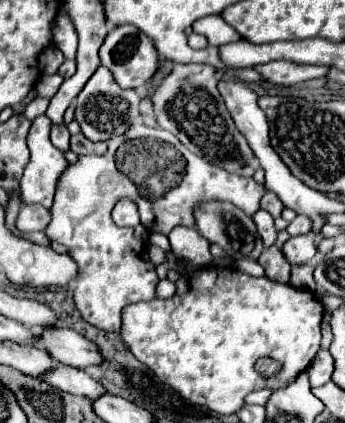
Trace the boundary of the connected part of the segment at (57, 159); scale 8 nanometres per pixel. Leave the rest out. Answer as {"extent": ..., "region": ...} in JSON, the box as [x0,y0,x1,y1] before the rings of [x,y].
{"extent":[21,116,67,208],"region":[[[47,116],[35,118],[27,136],[31,158],[21,178],[23,204],[43,204],[47,208],[53,204],[57,178],[65,170],[67,160],[63,152],[51,144],[49,134],[51,120]]]}

